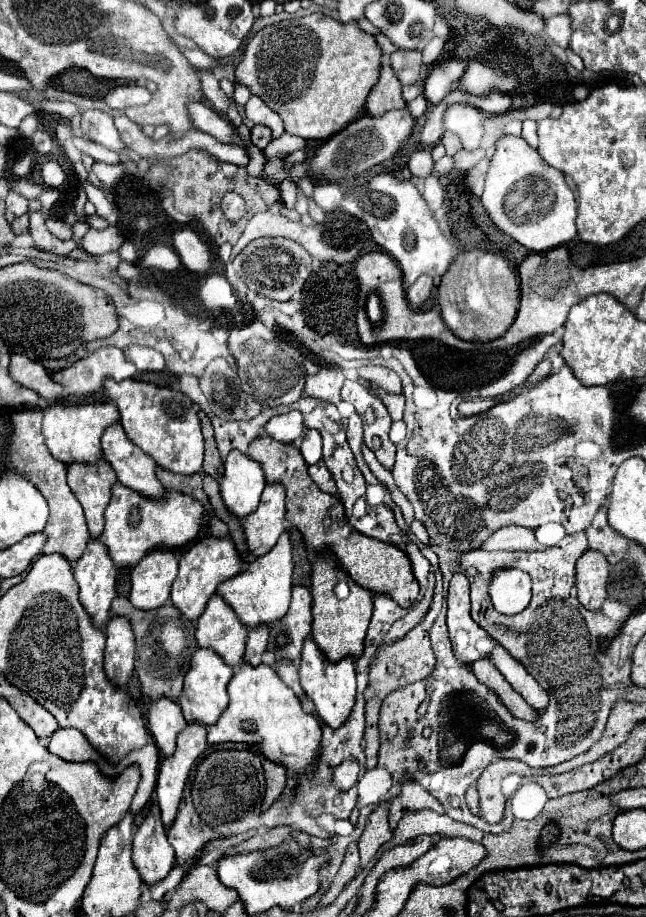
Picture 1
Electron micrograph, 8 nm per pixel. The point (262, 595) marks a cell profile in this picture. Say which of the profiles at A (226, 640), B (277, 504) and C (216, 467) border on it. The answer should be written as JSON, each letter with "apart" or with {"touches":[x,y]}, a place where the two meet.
{"A":{"touches":[233,610]},"B":{"touches":[273,546]},"C":"apart"}

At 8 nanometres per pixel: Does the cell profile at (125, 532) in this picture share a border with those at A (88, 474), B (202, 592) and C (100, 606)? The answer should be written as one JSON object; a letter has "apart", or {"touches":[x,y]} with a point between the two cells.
{"A":{"touches":[106,509]},"B":{"touches":[191,542]},"C":{"touches":[108,552]}}

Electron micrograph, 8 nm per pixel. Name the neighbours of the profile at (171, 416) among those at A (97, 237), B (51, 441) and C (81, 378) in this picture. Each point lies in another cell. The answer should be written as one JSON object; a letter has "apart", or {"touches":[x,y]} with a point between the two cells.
{"A":"apart","B":{"touches":[116,408]},"C":{"touches":[115,379]}}

